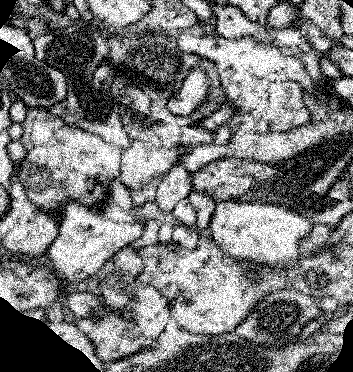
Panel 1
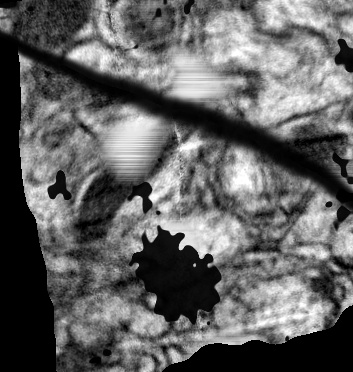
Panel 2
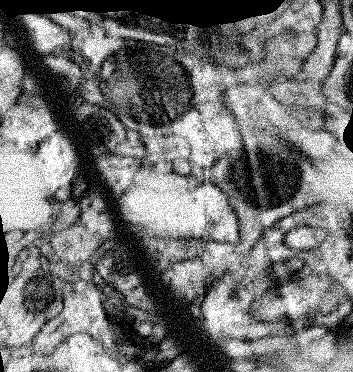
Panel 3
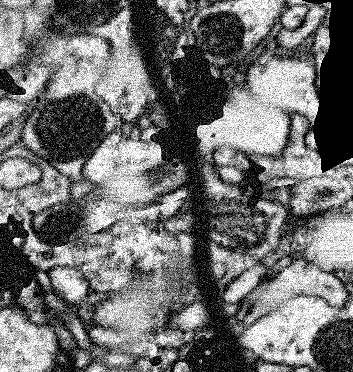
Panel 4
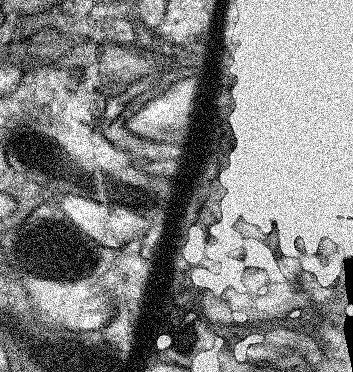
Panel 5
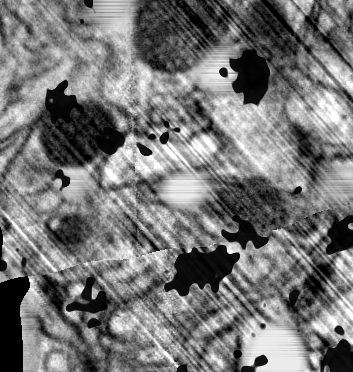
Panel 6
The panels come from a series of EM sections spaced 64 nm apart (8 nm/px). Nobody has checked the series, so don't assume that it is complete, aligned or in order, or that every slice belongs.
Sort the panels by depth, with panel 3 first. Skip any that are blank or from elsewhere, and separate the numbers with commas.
3, 6, 4, 5, 2, 1

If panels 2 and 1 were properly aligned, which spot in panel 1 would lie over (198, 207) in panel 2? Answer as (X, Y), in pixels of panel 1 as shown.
(240, 103)

